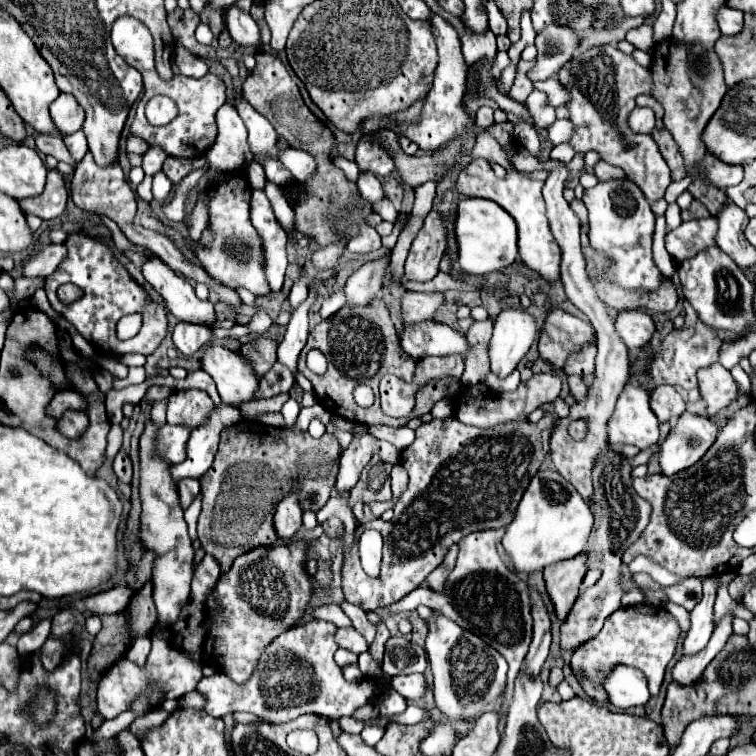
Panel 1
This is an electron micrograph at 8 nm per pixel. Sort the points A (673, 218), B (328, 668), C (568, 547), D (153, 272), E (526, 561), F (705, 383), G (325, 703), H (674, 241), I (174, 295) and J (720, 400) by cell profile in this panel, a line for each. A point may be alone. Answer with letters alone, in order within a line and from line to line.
A
B G
C E
D I
F J
H

